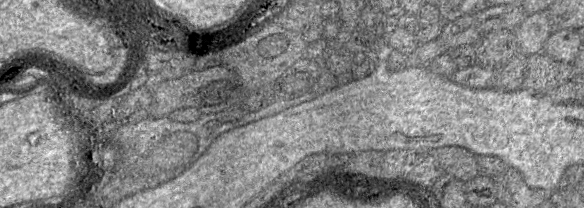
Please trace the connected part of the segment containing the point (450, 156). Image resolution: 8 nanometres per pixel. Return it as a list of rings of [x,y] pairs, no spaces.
[[[457,146],[442,147],[431,152],[438,160],[445,174],[463,183],[475,178],[478,172],[477,156]]]

